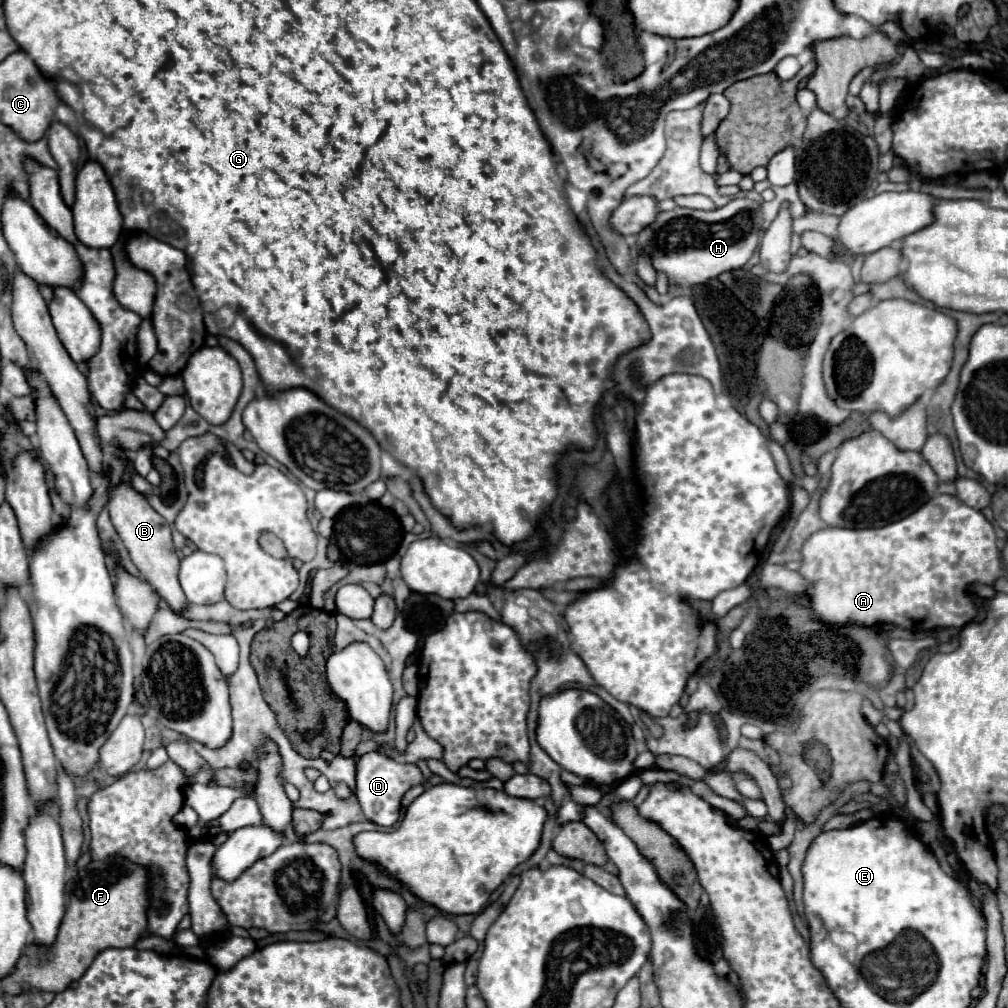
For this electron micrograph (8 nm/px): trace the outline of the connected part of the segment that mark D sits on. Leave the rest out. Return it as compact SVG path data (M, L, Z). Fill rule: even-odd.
M378 751L364 753L356 765L356 797L366 819L376 825L394 825L400 819L400 801L404 793L418 783L422 783L422 773L416 765L398 763L392 757L382 755Z

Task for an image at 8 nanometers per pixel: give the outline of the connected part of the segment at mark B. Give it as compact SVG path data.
M120 481L118 485L114 485L110 489L106 509L110 511L112 525L118 533L118 537L122 539L124 547L128 549L130 559L138 567L138 571L152 583L152 587L156 587L156 591L160 591L160 597L164 601L168 601L168 605L172 609L182 609L186 605L186 597L184 597L180 583L178 583L178 563L180 563L180 559L176 557L176 549L172 545L172 535L170 535L170 525L166 523L166 519L160 517L150 507L146 497L142 493L138 493L126 481Z

